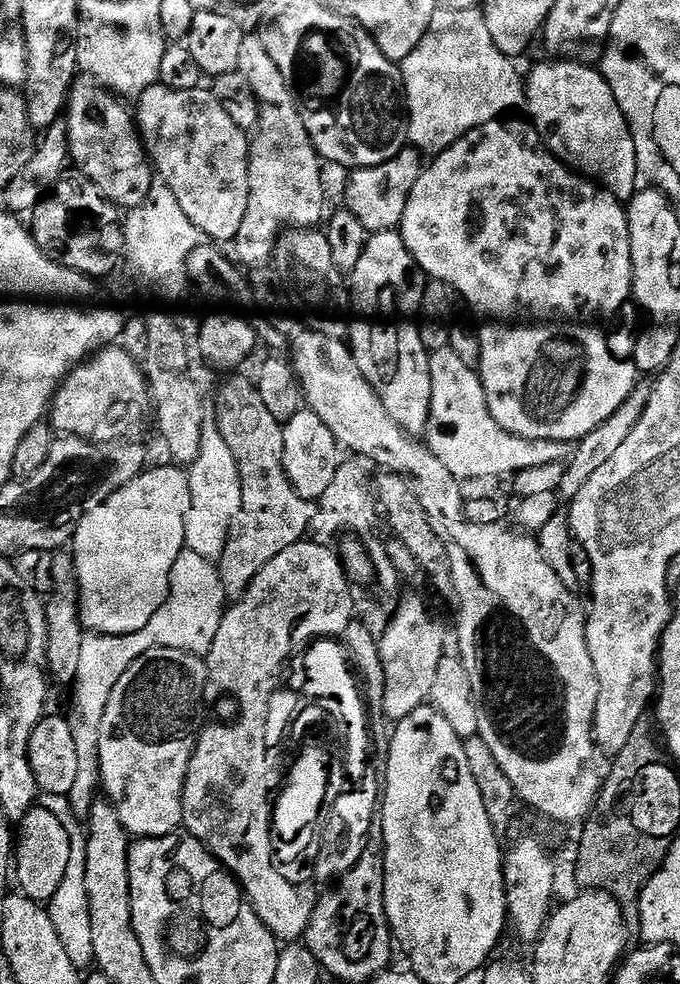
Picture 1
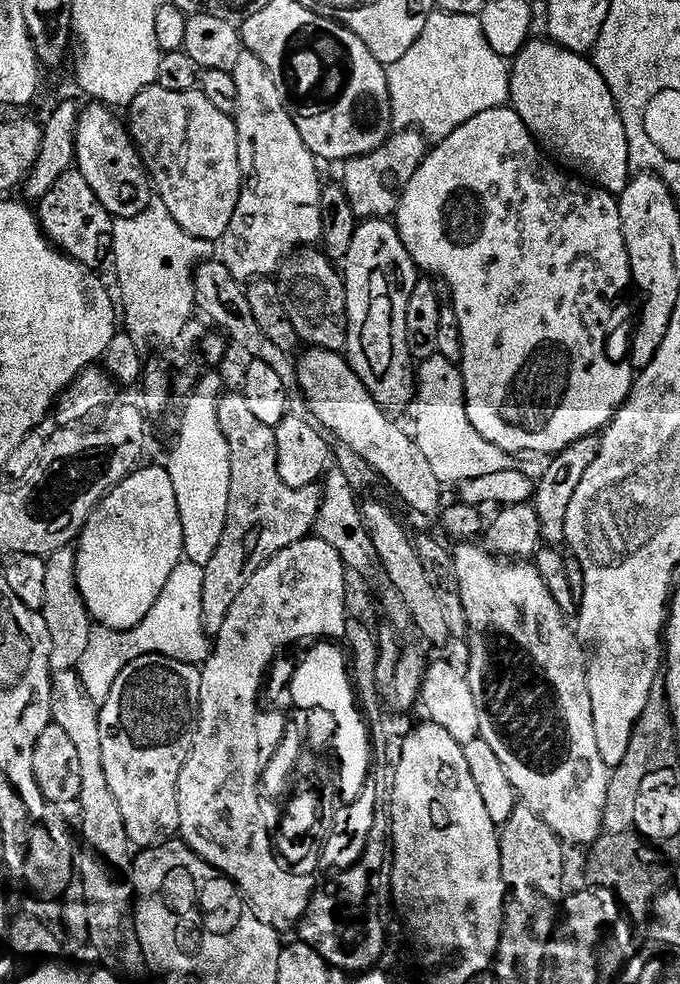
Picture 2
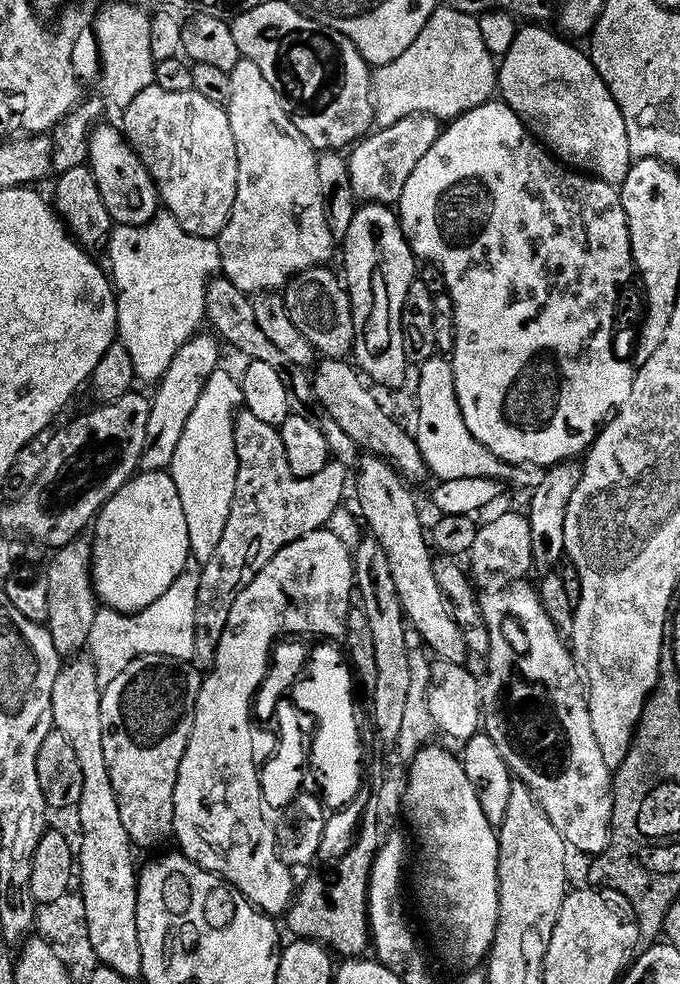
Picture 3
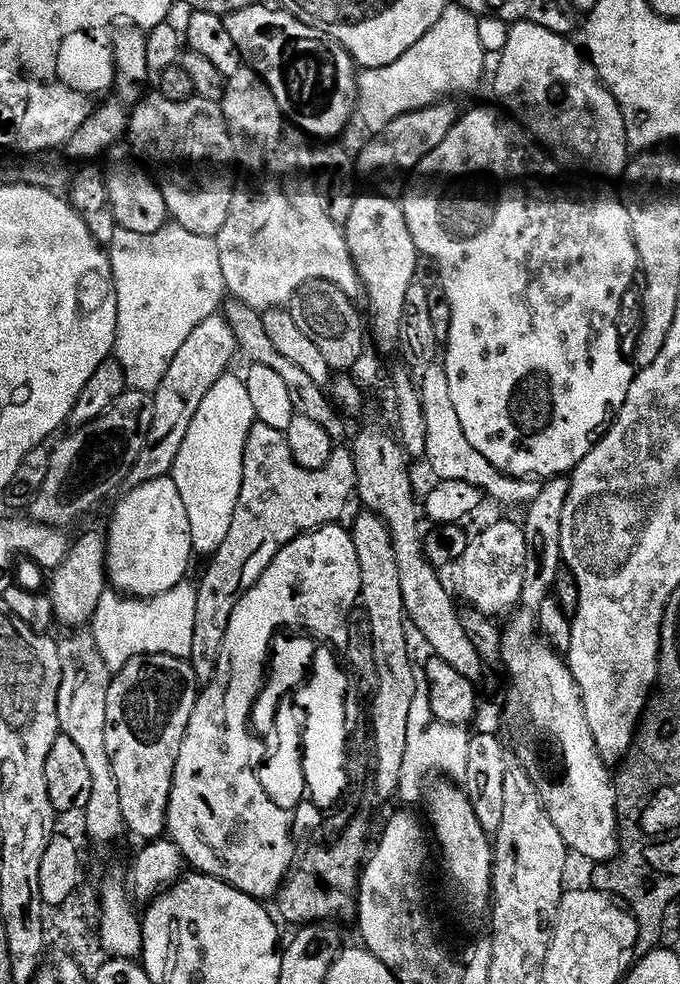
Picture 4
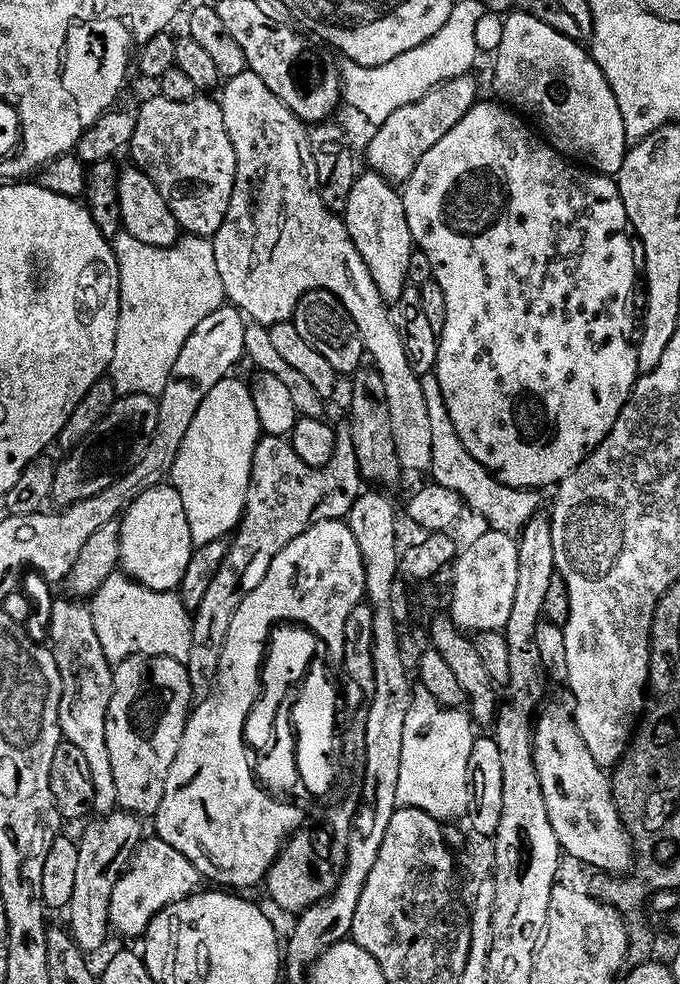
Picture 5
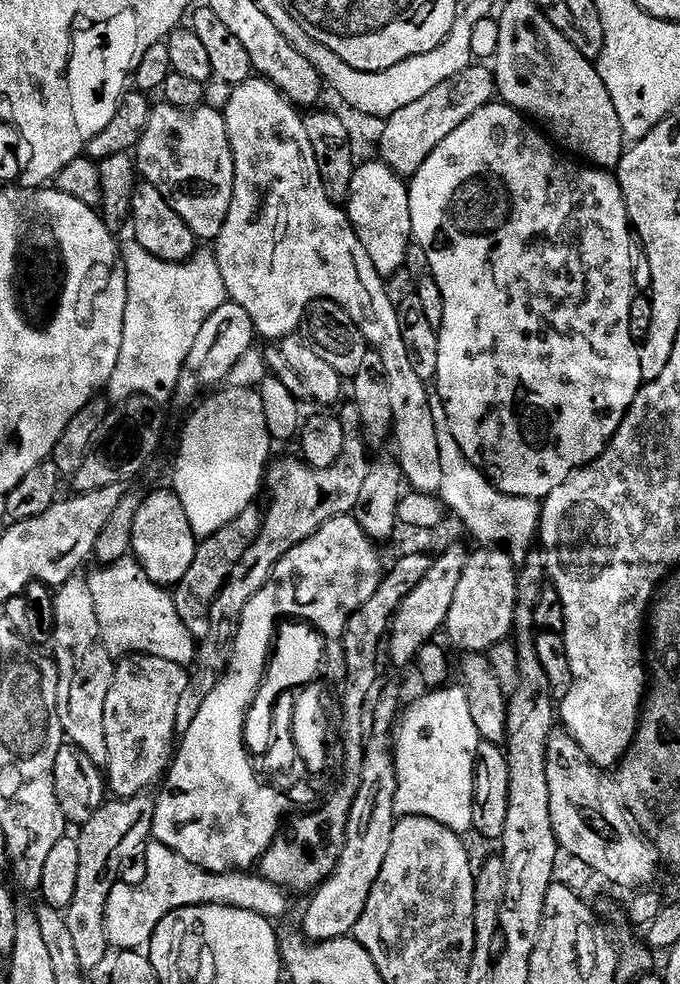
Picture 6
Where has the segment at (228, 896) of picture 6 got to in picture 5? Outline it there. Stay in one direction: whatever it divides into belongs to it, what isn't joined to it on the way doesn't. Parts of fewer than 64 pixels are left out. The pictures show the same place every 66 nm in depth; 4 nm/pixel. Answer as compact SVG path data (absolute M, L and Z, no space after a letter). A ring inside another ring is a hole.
M159 838L151 839L140 841L131 863L114 886L109 918L111 927L124 936L143 937L157 914L174 902L193 896L202 884L199 870L174 846Z

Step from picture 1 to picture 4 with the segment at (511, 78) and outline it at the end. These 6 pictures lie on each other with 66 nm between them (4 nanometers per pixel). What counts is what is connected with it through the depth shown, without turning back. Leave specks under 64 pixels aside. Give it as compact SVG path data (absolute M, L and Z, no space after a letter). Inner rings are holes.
M456 2L449 3L448 9L445 10L445 12L442 14L442 18L438 18L438 22L434 22L434 26L430 30L426 30L426 34L422 37L422 39L419 40L418 42L414 42L414 46L410 46L410 50L406 50L406 54L402 54L402 58L398 58L398 62L390 62L390 66L382 66L381 68L363 69L363 71L361 71L359 75L357 75L357 78L356 78L356 95L358 97L359 119L361 118L364 119L365 126L368 127L370 130L369 133L375 134L375 133L381 132L382 130L386 130L386 126L390 126L390 122L394 122L394 118L398 118L402 114L406 114L407 112L413 112L414 110L418 110L419 108L431 108L441 102L447 101L449 98L456 98L452 96L460 96L463 94L463 92L474 91L475 88L478 87L479 84L482 83L484 80L484 59L486 59L486 53L484 51L484 47L482 46L482 41L478 39L478 26L479 25L480 25L480 20L470 10L461 8L459 3L456 3Z

